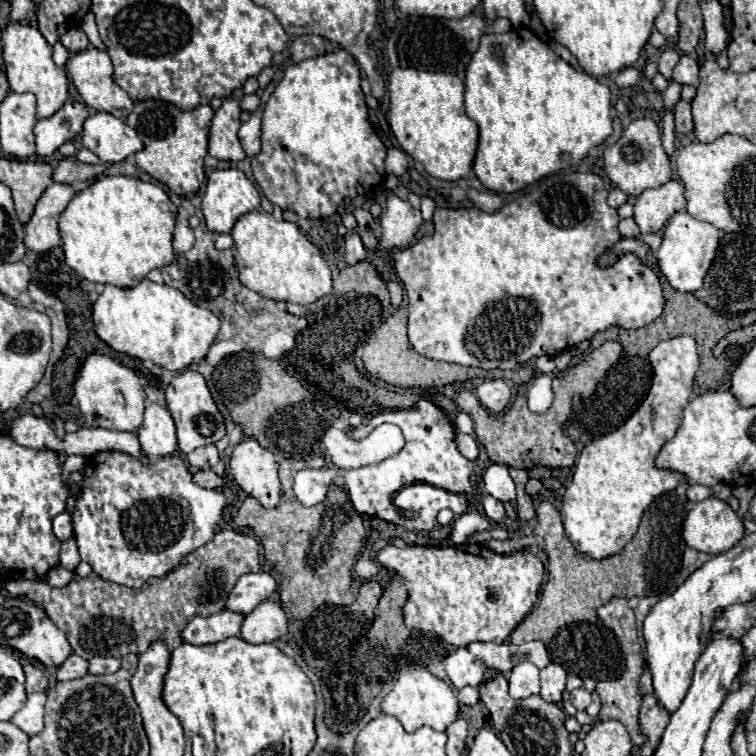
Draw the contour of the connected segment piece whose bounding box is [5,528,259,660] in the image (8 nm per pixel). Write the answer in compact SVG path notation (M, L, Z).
M229 528L229 530L219 530L209 544L191 552L191 556L187 556L167 576L147 580L141 590L123 588L121 584L103 580L99 576L87 576L87 578L75 576L63 588L49 588L49 586L45 586L43 580L9 580L5 584L5 588L9 594L25 596L31 602L39 604L41 608L45 608L47 616L55 622L55 626L65 632L65 636L77 656L81 656L85 660L91 660L95 656L123 658L127 654L145 652L159 638L167 642L169 650L175 650L183 642L181 632L187 626L187 622L193 616L207 618L207 616L213 616L213 614L219 614L221 610L225 610L229 592L233 590L239 576L243 576L247 572L259 572L259 544L253 536L245 536L245 534L239 534Z

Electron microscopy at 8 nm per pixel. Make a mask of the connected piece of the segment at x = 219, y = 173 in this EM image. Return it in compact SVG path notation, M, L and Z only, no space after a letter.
M227 168L227 170L215 170L209 176L207 182L207 190L203 196L203 216L207 222L207 228L213 232L231 232L231 228L235 226L235 222L251 212L251 210L259 210L261 208L261 198L259 192L255 190L255 186L251 184L251 180L237 168Z

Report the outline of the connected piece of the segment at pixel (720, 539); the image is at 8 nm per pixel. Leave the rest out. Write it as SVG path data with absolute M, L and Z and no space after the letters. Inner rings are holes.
M711 496L697 502L683 522L683 538L687 546L721 554L731 550L745 534L741 516L723 500Z

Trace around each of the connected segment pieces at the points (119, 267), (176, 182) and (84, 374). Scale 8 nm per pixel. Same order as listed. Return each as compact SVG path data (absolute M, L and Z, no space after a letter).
M101 176L87 190L77 192L77 196L59 216L59 232L65 250L65 262L79 276L91 282L131 288L139 284L143 278L147 278L151 270L175 262L175 250L173 250L175 216L177 206L169 200L169 196L161 186L129 176Z
M163 100L135 102L135 108L129 114L127 124L139 132L139 138L145 144L145 148L135 154L137 166L143 168L157 182L165 184L177 196L193 198L199 186L205 182L203 160L207 156L211 118L213 108L209 104L201 104L189 112L183 112L177 106Z
M89 354L81 366L81 372L77 376L73 390L77 390L79 410L85 416L89 426L137 432L137 428L143 422L145 392L143 392L143 386L139 384L137 374L109 356Z

